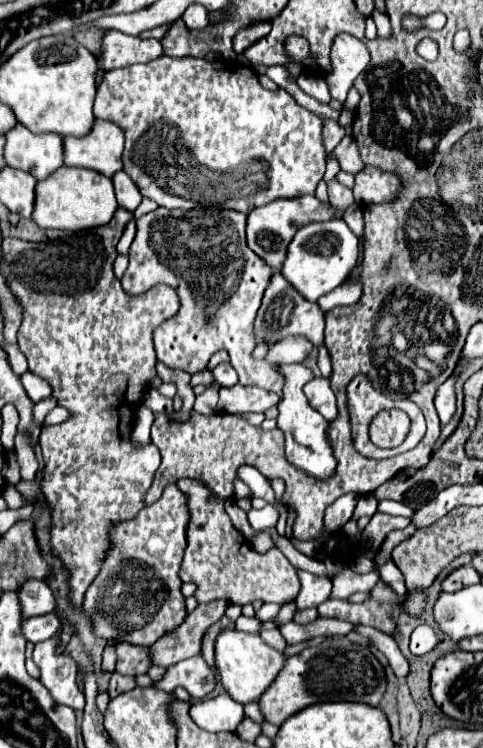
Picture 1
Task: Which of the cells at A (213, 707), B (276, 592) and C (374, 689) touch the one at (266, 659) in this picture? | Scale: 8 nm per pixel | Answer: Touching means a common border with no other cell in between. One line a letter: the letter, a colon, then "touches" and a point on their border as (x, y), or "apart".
A: touches (233, 698)
B: apart
C: touches (273, 680)

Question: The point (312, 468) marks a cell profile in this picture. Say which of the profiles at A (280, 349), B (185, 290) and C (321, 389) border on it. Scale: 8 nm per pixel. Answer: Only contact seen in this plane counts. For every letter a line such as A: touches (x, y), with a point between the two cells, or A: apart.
A: touches (289, 363)
B: touches (283, 379)
C: touches (311, 404)

